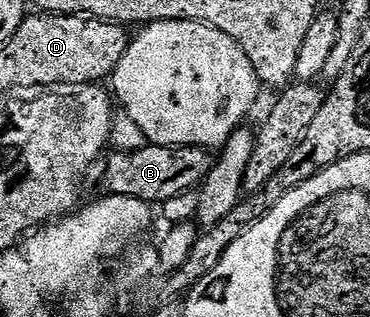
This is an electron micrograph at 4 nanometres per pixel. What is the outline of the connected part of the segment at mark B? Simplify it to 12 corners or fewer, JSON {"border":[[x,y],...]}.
{"border":[[148,144],[114,151],[110,195],[150,206],[196,189],[214,162],[208,149]]}

